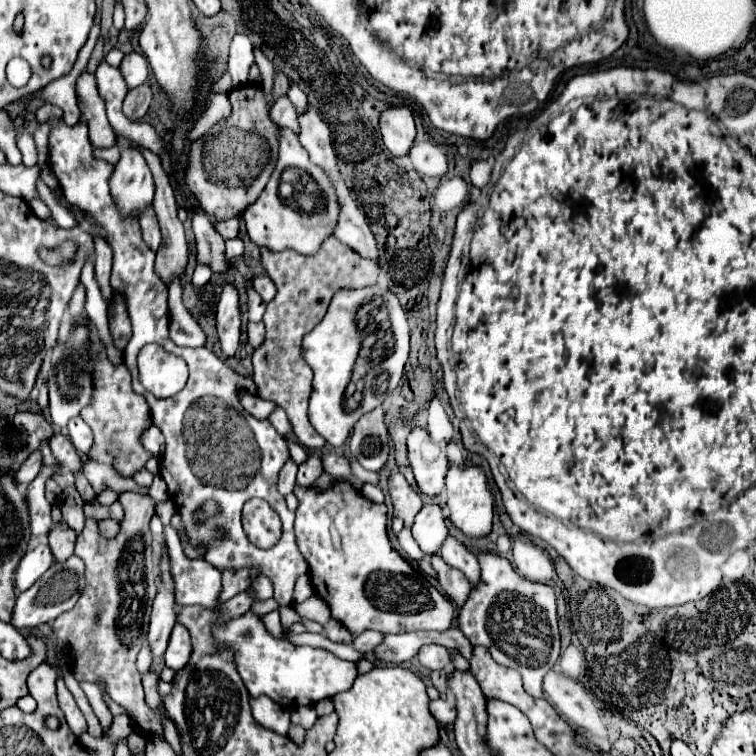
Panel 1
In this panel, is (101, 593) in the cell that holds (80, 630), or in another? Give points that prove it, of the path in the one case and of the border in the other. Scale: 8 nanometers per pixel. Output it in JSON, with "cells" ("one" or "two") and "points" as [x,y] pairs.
{"cells":"one","points":[[91,612]]}

